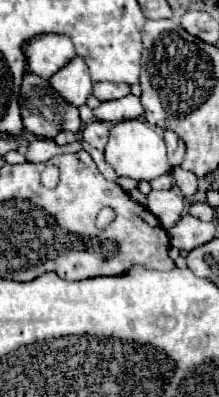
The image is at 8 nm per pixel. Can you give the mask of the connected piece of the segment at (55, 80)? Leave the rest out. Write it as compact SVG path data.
M75 57L73 61L69 61L61 71L57 71L49 79L49 83L73 107L85 105L87 97L93 93L89 69L81 57Z

